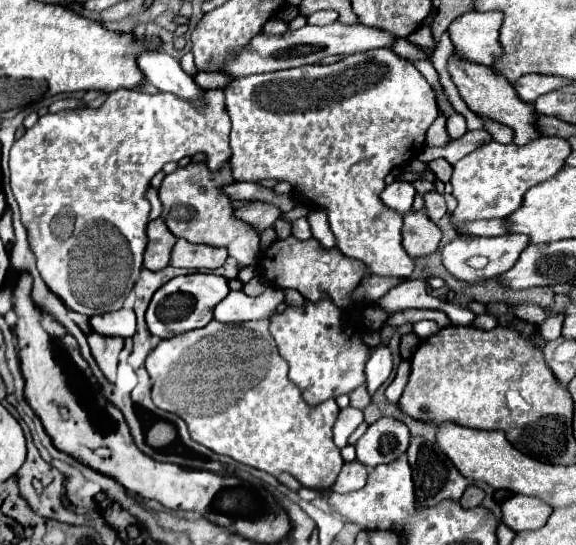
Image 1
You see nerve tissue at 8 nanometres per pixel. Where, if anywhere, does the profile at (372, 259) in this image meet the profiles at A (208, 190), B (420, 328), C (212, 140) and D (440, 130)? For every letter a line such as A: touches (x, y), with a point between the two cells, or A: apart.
A: touches (232, 171)
B: apart
C: touches (230, 130)
D: touches (430, 127)

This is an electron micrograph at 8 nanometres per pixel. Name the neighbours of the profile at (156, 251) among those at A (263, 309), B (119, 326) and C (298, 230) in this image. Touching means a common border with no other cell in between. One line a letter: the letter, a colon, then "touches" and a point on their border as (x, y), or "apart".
A: apart
B: apart
C: apart

